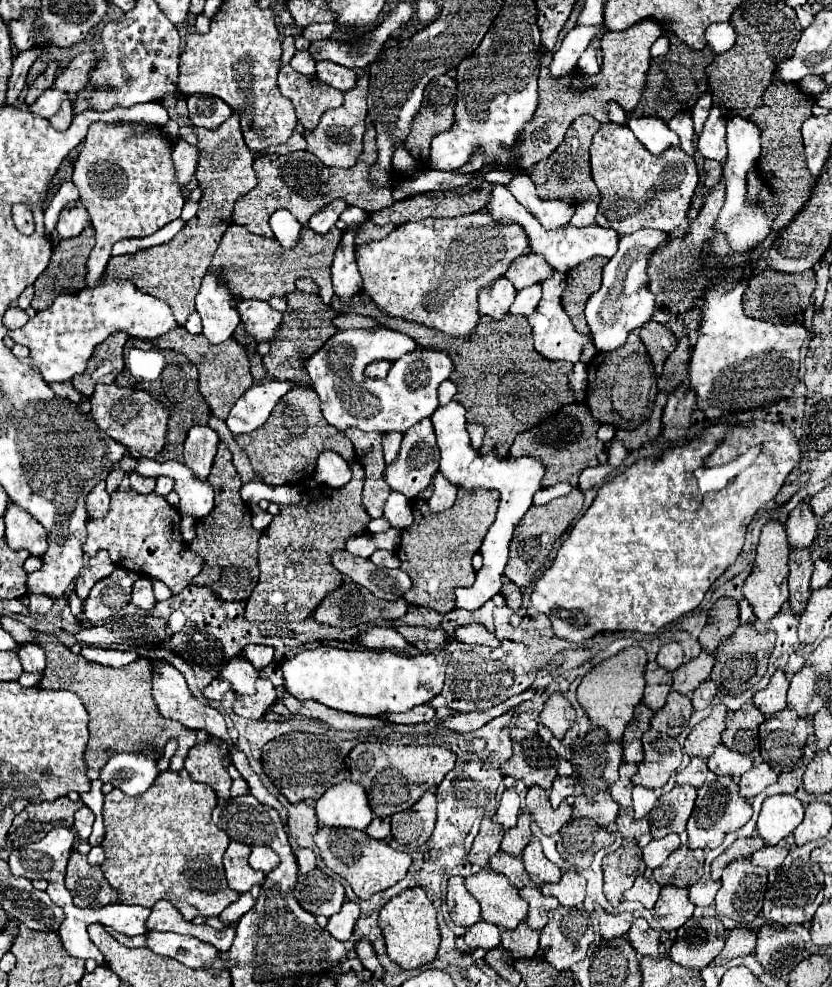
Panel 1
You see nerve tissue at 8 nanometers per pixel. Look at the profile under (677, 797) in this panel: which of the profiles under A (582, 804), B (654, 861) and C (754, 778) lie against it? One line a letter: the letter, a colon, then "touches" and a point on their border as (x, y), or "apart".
A: apart
B: touches (666, 835)
C: apart

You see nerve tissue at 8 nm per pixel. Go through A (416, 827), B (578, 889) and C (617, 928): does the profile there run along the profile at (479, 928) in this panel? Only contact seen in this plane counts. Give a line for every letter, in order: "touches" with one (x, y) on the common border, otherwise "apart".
A: apart
B: apart
C: apart

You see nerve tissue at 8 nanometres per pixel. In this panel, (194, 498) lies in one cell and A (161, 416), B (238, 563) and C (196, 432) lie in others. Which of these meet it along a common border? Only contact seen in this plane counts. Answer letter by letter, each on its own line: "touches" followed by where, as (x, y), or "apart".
A: touches (146, 457)
B: touches (213, 500)
C: touches (193, 472)

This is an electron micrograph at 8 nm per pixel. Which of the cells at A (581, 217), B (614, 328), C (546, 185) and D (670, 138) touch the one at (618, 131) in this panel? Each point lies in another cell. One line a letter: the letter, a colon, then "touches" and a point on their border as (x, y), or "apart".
A: touches (596, 215)
B: touches (644, 229)
C: touches (590, 165)
D: touches (644, 144)

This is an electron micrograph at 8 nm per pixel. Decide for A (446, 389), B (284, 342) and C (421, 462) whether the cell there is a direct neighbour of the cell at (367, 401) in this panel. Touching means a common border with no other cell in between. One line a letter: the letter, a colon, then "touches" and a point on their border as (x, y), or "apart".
A: touches (437, 391)
B: touches (313, 354)
C: touches (416, 423)

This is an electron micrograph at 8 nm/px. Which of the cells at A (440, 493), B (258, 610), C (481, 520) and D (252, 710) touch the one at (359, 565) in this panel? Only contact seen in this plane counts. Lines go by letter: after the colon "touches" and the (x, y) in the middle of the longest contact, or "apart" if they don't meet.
A: apart
B: touches (334, 566)
C: touches (410, 580)
D: apart

